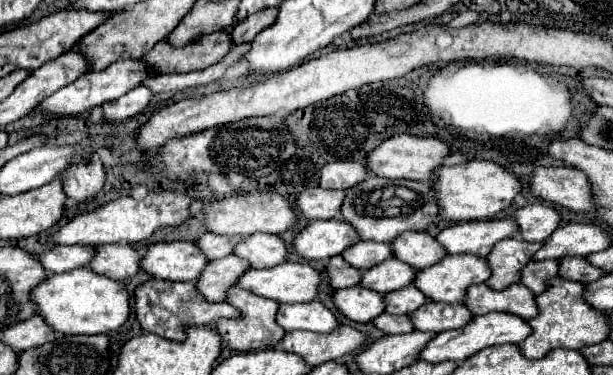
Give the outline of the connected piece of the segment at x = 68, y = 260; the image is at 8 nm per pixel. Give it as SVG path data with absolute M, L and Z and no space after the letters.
M55 246L43 254L39 254L41 264L47 272L69 272L75 268L85 268L95 256L93 246Z

